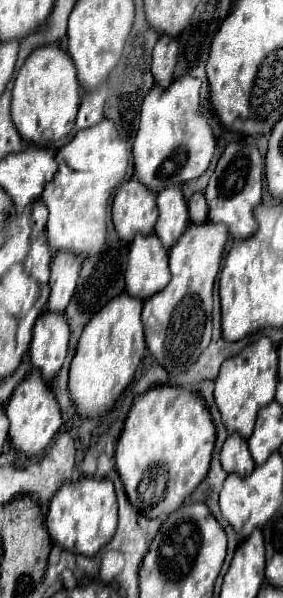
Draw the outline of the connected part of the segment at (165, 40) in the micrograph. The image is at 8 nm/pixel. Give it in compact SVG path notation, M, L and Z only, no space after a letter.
M159 36L151 56L151 72L159 86L171 84L175 62L177 62L177 40L171 36Z

